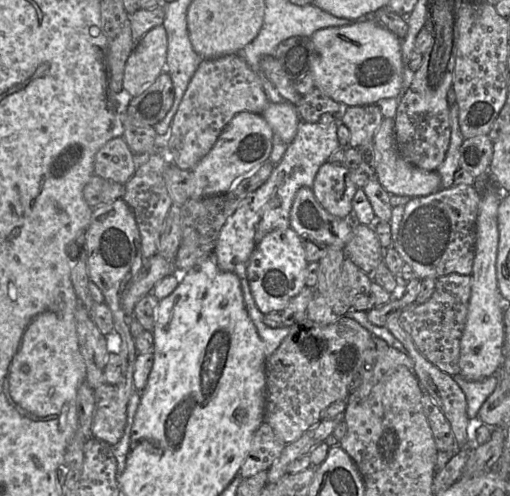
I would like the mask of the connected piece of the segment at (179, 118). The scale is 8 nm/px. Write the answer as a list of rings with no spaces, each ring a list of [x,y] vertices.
[[[229,54],[216,59],[203,59],[188,84],[170,124],[168,135],[159,136],[161,144],[158,150],[166,152],[170,162],[178,168],[192,170],[211,150],[222,130],[236,114],[243,111],[261,114],[268,102],[259,76],[238,54]]]

